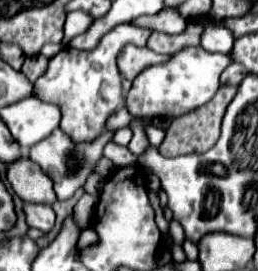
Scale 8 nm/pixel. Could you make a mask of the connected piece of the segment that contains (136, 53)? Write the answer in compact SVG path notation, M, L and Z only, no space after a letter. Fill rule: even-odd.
M129 44L118 54L118 72L120 72L120 76L124 76L126 80L134 80L146 66L166 62L168 58L170 58L170 56L156 54L156 52L152 52L147 46L139 48Z

